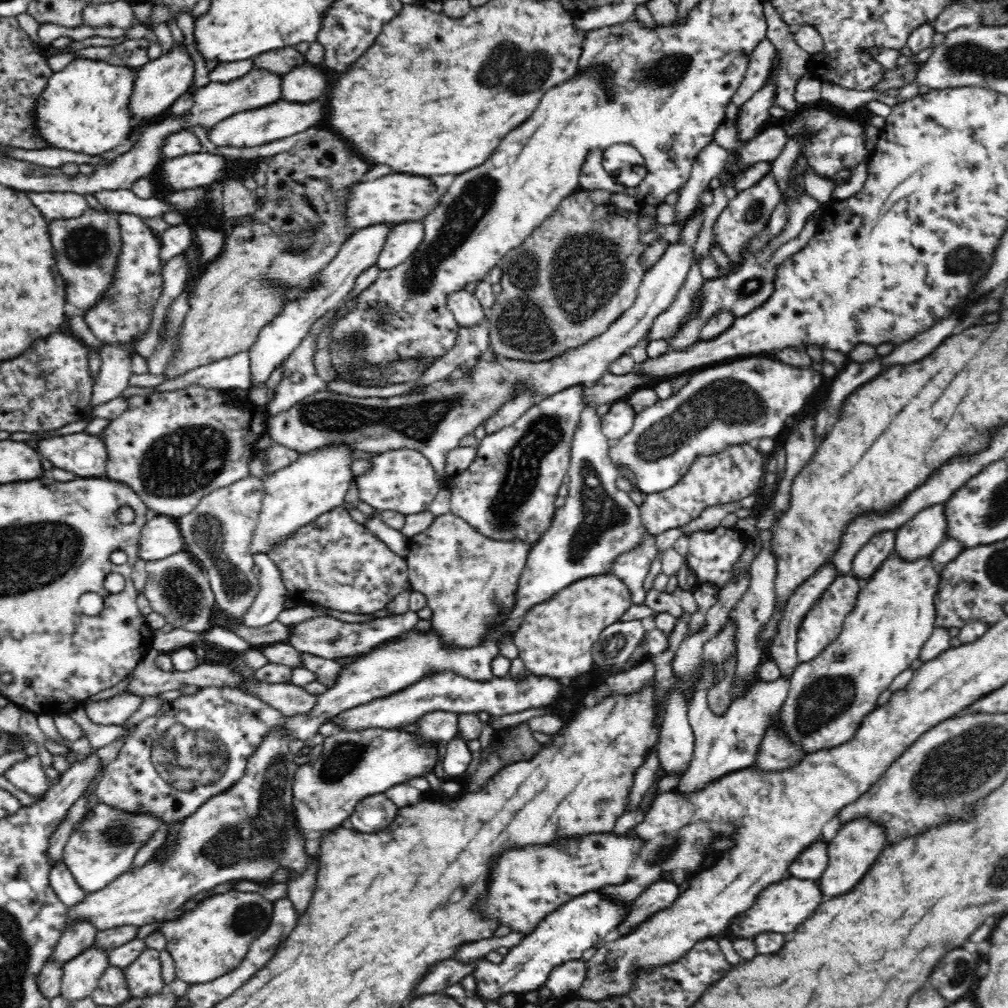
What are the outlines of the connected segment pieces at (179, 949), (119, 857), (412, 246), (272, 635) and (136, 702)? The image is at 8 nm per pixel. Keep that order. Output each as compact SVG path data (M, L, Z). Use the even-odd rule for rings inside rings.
M232 888L206 897L188 910L188 914L160 921L158 930L166 938L165 950L173 958L177 978L187 984L200 984L236 968L244 960L252 942L270 926L273 910L273 902L262 895L262 889L241 892Z
M103 803L98 804L94 806L80 829L72 833L67 840L63 852L64 864L85 895L102 890L120 874L132 869L135 854L142 849L143 844L154 834L159 825L162 824L159 824L158 819L152 815L128 813ZM116 824L127 824L127 830L131 832L131 843L116 847L110 839L106 839L104 832L108 832L108 828L114 828Z
M406 222L390 228L377 265L388 270L402 264L424 242L425 229L421 222Z
M216 610L215 612L215 624L218 627L234 631L246 642L258 646L288 642L291 635L291 627L282 624L278 619L258 628L246 627L244 624L232 625L220 610Z
M125 692L108 700L100 700L81 705L92 720L100 725L124 726L129 718L145 702L145 697Z

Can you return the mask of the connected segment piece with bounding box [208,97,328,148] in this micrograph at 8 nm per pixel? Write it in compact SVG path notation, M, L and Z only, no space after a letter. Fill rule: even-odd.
M280 99L278 102L256 110L247 110L219 122L209 133L212 144L216 146L235 146L236 148L250 148L250 146L262 146L304 132L310 126L316 126L316 122L324 120L324 108L327 108L327 99L312 100L312 102L290 102Z

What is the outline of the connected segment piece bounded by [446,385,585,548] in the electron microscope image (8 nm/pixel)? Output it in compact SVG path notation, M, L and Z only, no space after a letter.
M584 385L572 386L572 388L561 390L552 396L549 396L547 399L542 400L540 403L532 406L530 410L527 410L522 417L516 419L516 422L513 422L510 426L505 426L502 430L496 431L495 433L488 434L481 439L479 445L476 446L476 459L472 462L466 470L462 472L451 475L448 478L446 488L450 491L451 494L451 513L460 517L472 526L473 529L476 529L478 533L484 535L486 538L496 539L496 541L524 541L530 545L535 545L540 537L543 537L543 534L548 530L548 527L552 524L556 509L556 504L554 501L558 496L558 490L564 482L564 477L569 474L569 464L571 458L571 444L573 441L574 431L578 426L580 415L585 409L584 401L582 401L582 390L584 390Z

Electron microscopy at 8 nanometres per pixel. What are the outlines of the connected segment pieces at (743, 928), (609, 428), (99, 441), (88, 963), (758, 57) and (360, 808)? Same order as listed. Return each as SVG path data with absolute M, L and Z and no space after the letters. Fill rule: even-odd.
M788 876L786 880L776 883L776 886L768 888L768 890L764 889L750 910L737 914L731 920L728 928L730 934L744 939L752 939L752 936L756 936L760 932L780 932L780 934L794 932L796 926L800 926L806 918L810 918L812 912L822 904L822 890L820 890L818 882L818 880Z
M626 399L612 403L608 413L601 420L602 432L611 443L620 440L630 432L637 414L638 412L635 412L635 408L632 408Z
M86 432L67 434L38 441L38 452L42 458L50 460L56 468L62 468L77 477L102 477L106 474L108 451L101 435Z
M94 944L72 960L65 962L60 978L60 995L74 1004L77 1000L90 997L98 986L108 964L108 951L96 949Z
M766 37L760 44L752 51L751 59L738 87L738 90L733 94L731 102L734 102L741 107L749 98L752 98L756 92L770 80L773 75L773 66L775 58L777 57L777 50L774 43Z
M374 794L357 804L349 818L349 824L358 832L372 833L387 827L396 818L400 807L386 794Z

